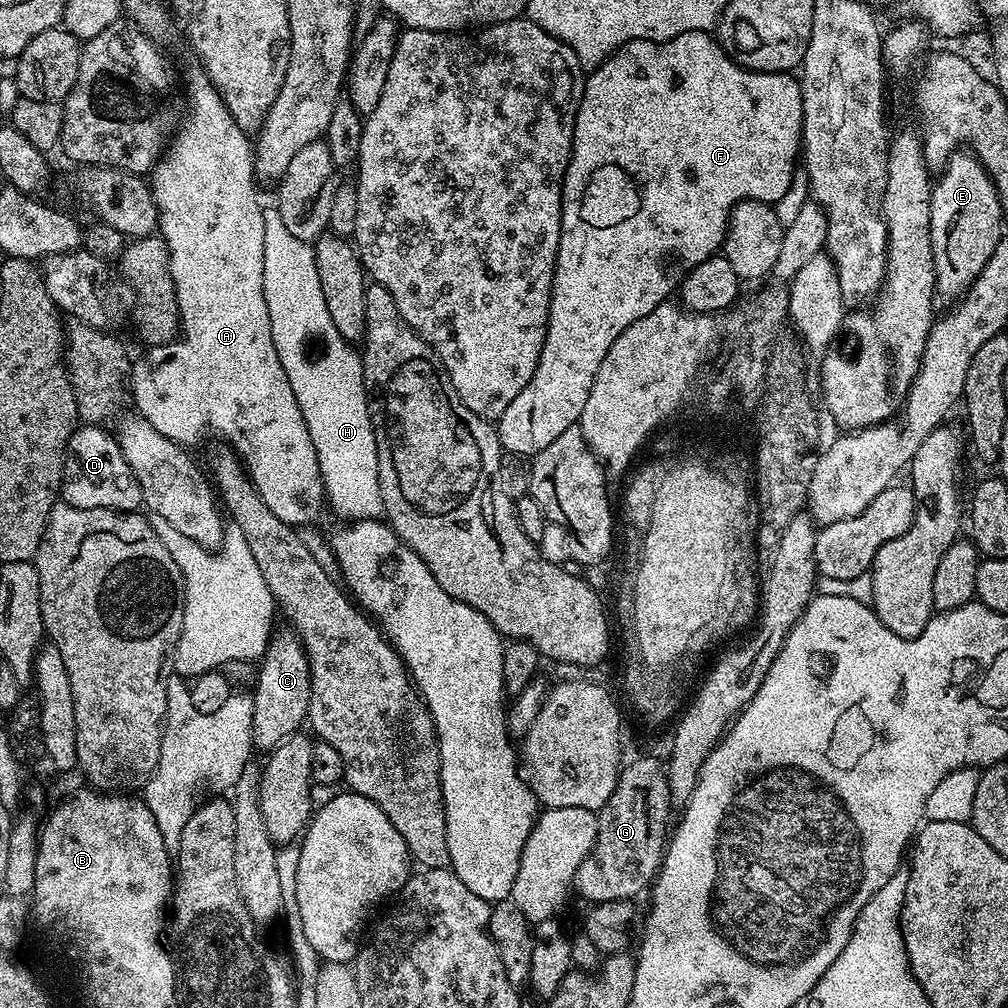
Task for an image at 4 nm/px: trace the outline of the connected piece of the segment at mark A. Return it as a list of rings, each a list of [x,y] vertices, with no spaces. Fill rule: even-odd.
[[[196,66],[194,70],[188,76],[188,104],[192,109],[188,113],[183,113],[182,119],[179,121],[178,127],[175,129],[174,135],[169,139],[166,145],[166,151],[161,155],[160,159],[156,162],[156,167],[152,169],[150,173],[150,187],[152,190],[152,197],[156,203],[156,209],[160,215],[158,221],[158,232],[159,235],[164,237],[166,246],[168,247],[168,261],[170,262],[170,274],[174,278],[174,290],[176,291],[176,301],[180,307],[180,325],[182,329],[182,338],[177,339],[175,342],[170,344],[157,344],[147,349],[148,353],[145,354],[144,360],[136,360],[133,363],[132,370],[130,373],[130,400],[136,403],[139,419],[150,422],[150,426],[154,426],[154,430],[158,430],[158,434],[162,434],[166,438],[170,438],[175,444],[181,446],[189,446],[188,444],[200,444],[208,435],[213,432],[216,436],[221,436],[223,443],[227,445],[229,449],[238,457],[241,464],[244,465],[244,469],[248,472],[248,477],[252,479],[252,484],[256,488],[256,492],[262,498],[262,502],[270,508],[270,511],[274,514],[274,518],[278,518],[282,522],[293,526],[301,526],[300,524],[312,524],[320,516],[320,511],[325,511],[326,508],[326,497],[324,495],[324,483],[322,482],[322,474],[320,473],[320,467],[318,466],[318,454],[314,454],[314,442],[310,442],[310,430],[306,430],[306,418],[302,418],[302,410],[298,410],[298,398],[294,398],[294,390],[290,390],[290,378],[286,378],[286,370],[282,370],[282,362],[278,358],[278,350],[274,346],[274,338],[272,337],[272,331],[270,330],[270,310],[266,306],[266,298],[264,297],[264,243],[262,242],[262,214],[264,208],[262,203],[260,204],[260,196],[256,193],[258,189],[258,181],[256,178],[256,165],[254,163],[254,144],[250,139],[249,133],[244,131],[236,124],[231,118],[229,110],[223,104],[222,98],[219,96],[219,92],[216,91],[215,87],[211,84],[210,78],[205,74],[204,69]]]

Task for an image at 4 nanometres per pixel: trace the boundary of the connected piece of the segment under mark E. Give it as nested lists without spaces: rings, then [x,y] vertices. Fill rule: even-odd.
[[[971,151],[953,152],[935,177],[930,198],[930,242],[937,293],[963,297],[982,274],[982,266],[990,262],[990,254],[994,254],[1005,231],[1004,220],[1006,213],[1000,209],[996,183],[988,177],[988,171]]]

